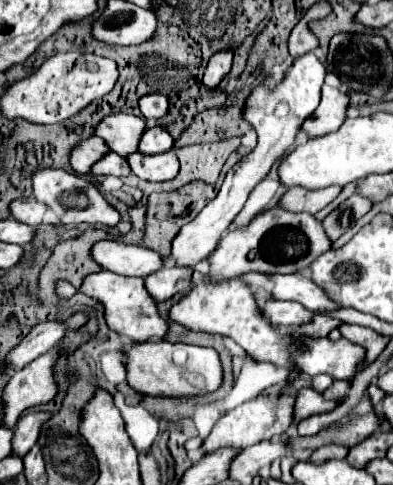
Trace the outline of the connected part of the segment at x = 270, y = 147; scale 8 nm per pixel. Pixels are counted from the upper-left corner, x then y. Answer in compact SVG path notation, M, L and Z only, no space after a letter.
M309 52L295 60L293 68L287 72L285 80L275 90L269 90L265 84L261 84L251 92L245 106L245 120L255 128L259 136L257 148L227 172L219 194L199 212L195 220L185 224L181 232L175 236L171 256L177 260L177 266L195 266L217 248L219 240L223 238L233 218L243 210L253 188L269 174L271 166L293 146L295 136L301 130L303 122L319 106L325 74L327 74L327 68L317 60L313 52Z

